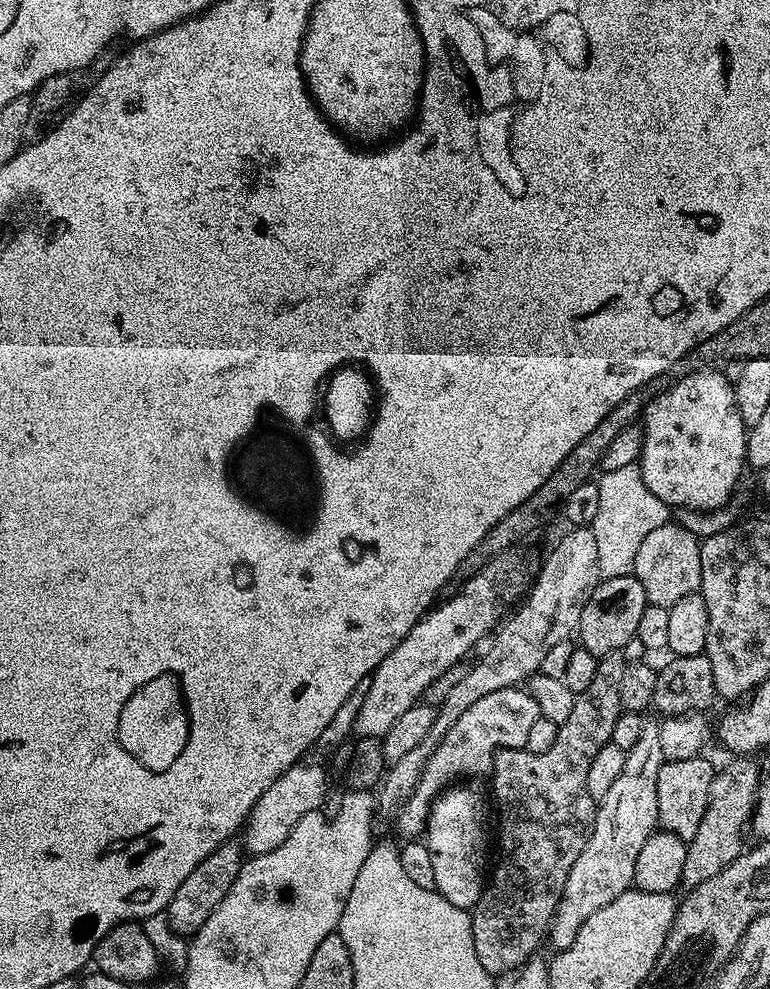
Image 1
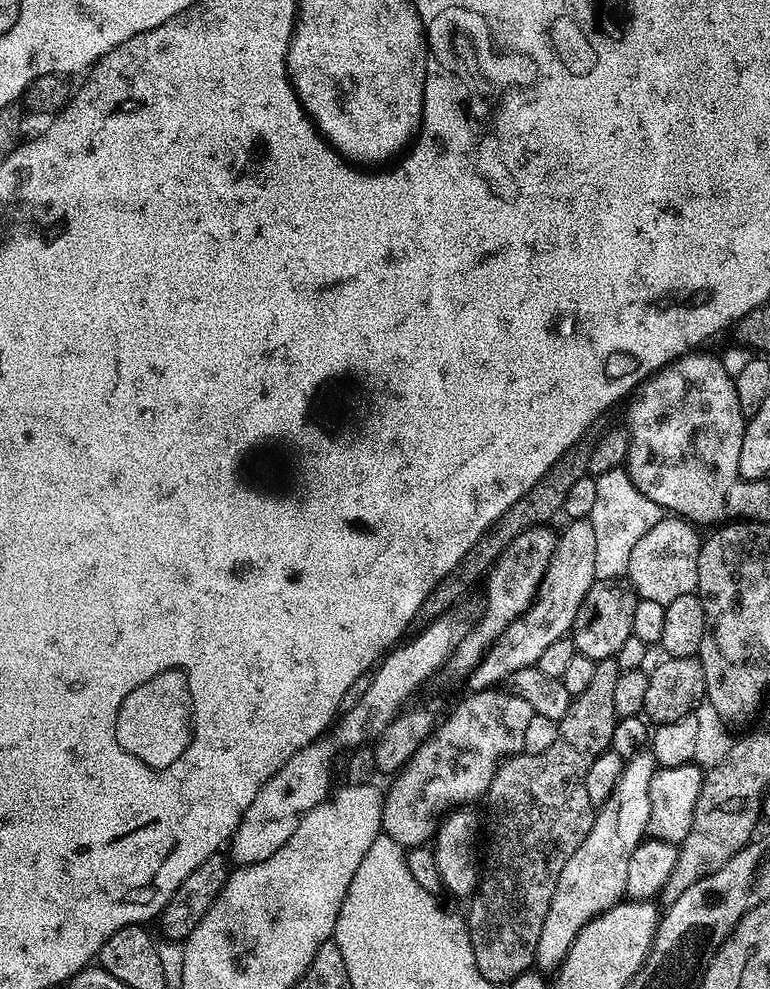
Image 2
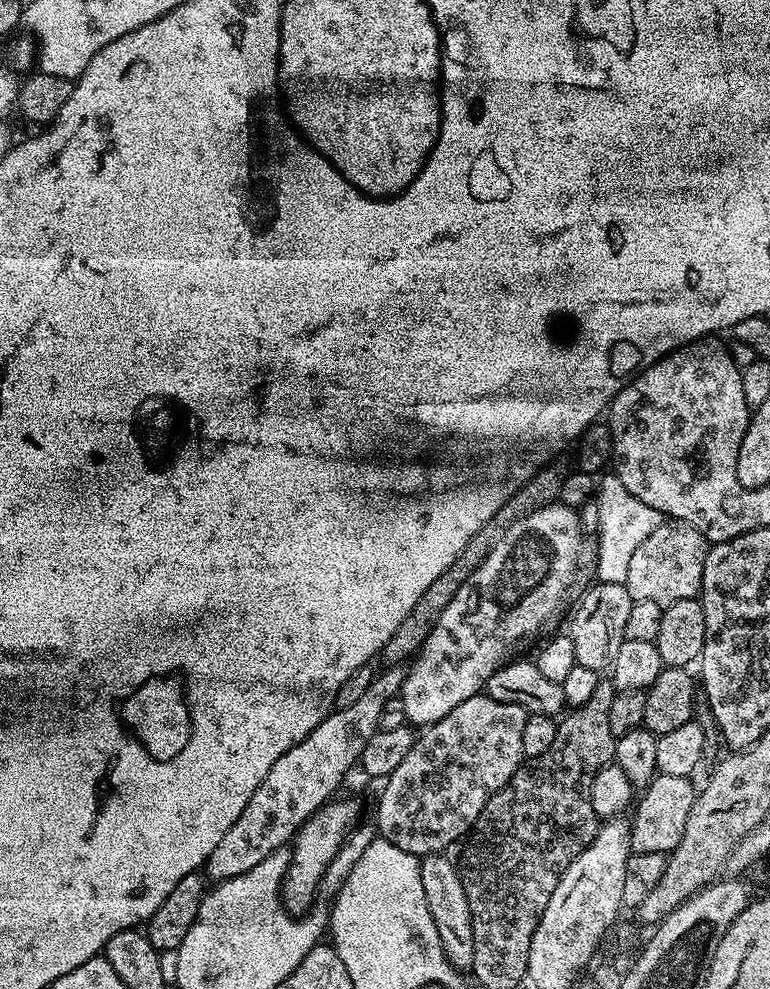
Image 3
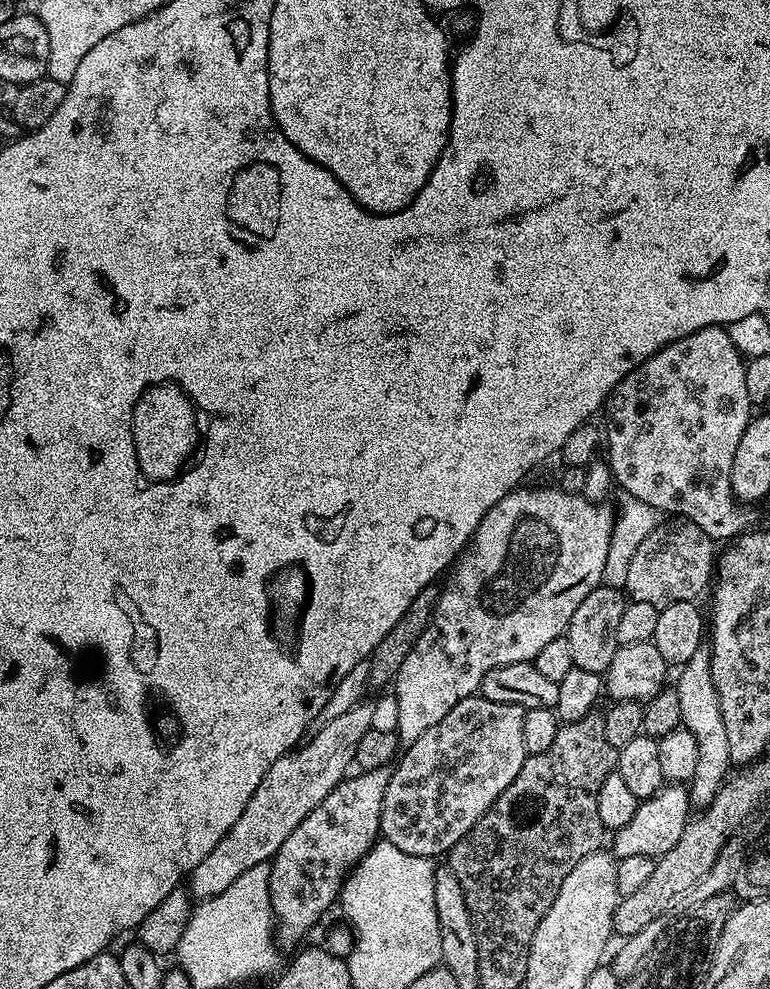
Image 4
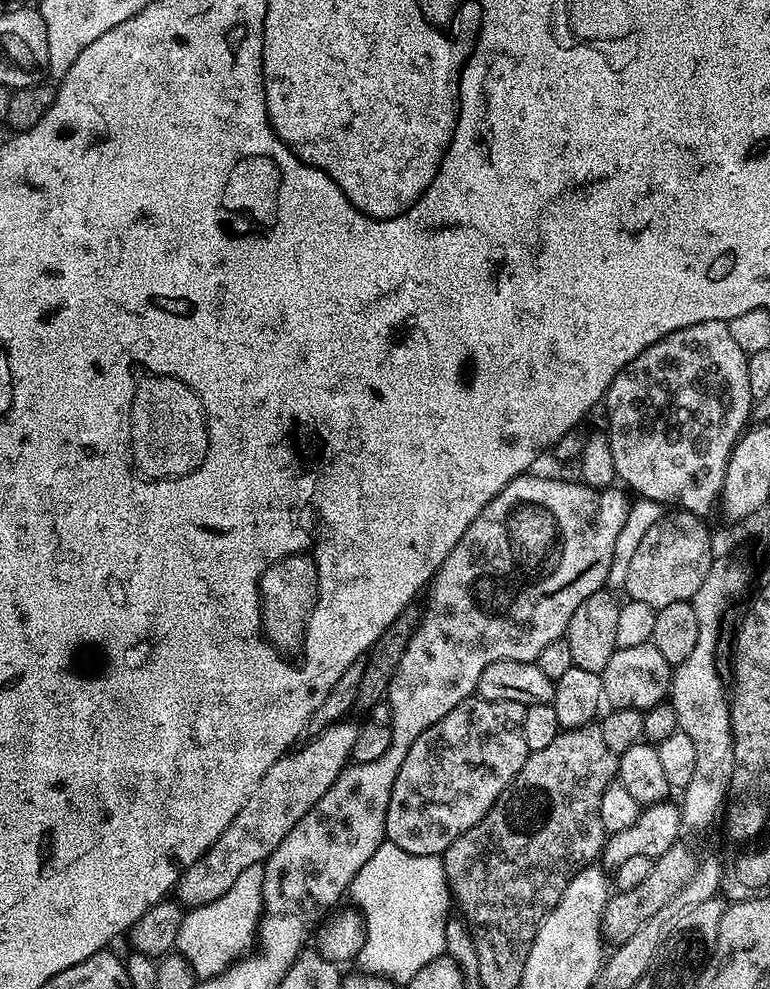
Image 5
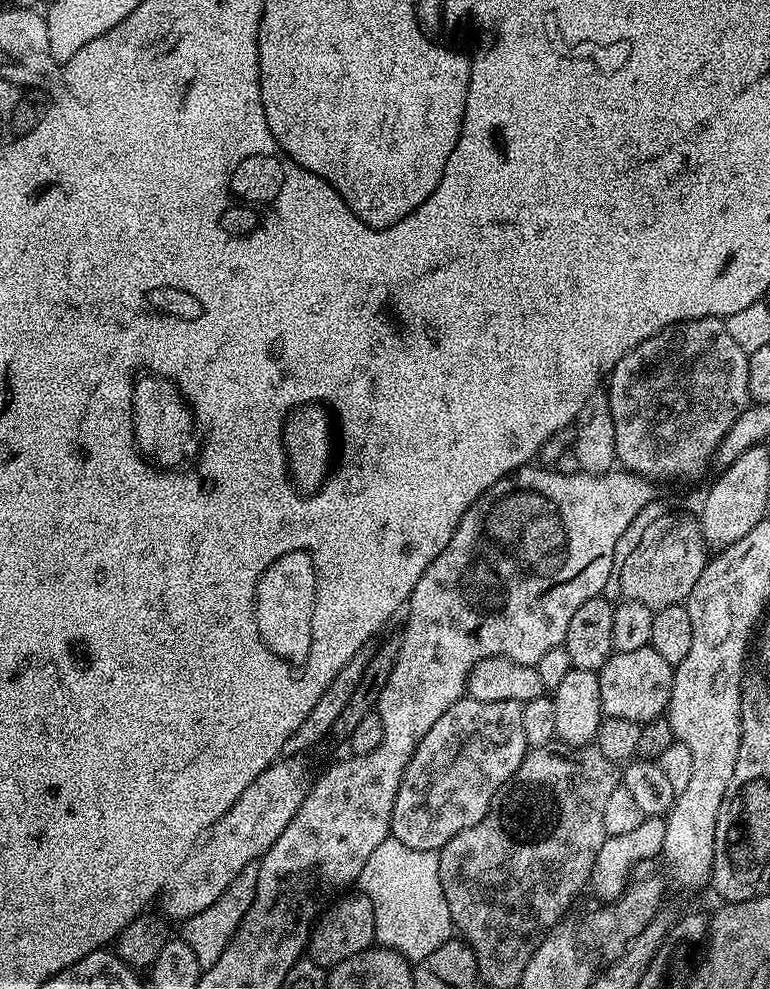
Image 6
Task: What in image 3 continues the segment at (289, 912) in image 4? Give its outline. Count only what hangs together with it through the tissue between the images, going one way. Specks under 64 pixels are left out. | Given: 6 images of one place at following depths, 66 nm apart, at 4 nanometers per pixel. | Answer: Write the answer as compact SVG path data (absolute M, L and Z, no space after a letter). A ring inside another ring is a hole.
M333 798L324 804L306 821L296 832L291 841L292 857L283 869L284 880L280 883L280 898L284 907L292 914L304 914L313 907L312 899L316 891L321 891L324 875L330 862L338 854L345 840L352 831L361 823L360 804L356 800L340 800Z

